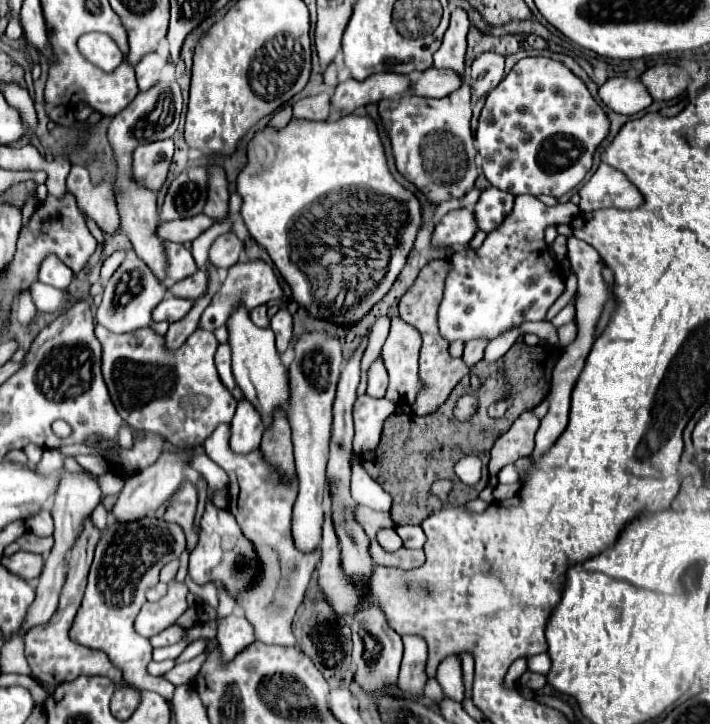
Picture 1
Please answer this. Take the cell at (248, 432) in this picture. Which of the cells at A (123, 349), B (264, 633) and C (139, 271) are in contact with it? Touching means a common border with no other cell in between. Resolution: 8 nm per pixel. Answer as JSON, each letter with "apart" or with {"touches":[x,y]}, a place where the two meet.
{"A":{"touches":[235,412]},"B":{"touches":[236,451]},"C":"apart"}

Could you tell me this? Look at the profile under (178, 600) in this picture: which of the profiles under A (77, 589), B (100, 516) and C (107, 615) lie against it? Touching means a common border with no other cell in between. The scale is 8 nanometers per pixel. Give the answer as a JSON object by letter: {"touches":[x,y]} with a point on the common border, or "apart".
{"A":"apart","B":"apart","C":{"touches":[134,621]}}

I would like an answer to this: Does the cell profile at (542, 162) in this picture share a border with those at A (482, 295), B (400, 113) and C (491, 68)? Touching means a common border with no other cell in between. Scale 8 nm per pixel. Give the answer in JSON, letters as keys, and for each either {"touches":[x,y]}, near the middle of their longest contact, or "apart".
{"A":{"touches":[526,194]},"B":{"touches":[477,154]},"C":{"touches":[495,86]}}

